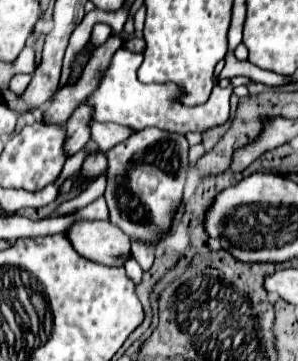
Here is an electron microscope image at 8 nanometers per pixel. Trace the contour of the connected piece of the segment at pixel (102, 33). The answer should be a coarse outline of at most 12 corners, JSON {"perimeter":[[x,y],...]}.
{"perimeter":[[95,23],[91,41],[93,49],[107,41],[111,27],[107,23]]}

